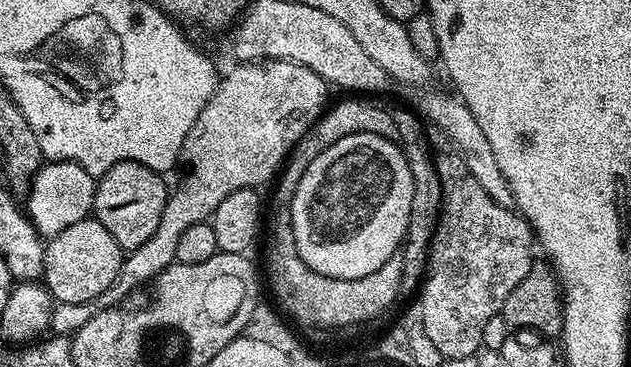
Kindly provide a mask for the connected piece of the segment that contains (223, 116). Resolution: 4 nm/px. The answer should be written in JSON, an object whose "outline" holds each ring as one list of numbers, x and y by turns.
{"outline":[[275,58,264,62,243,62,234,64,230,71,223,73,218,80,218,87,214,89,213,96,204,104,204,112,196,116,196,124,192,124,192,132,182,145,182,156,180,159,180,171,182,170,182,179,178,182,178,187,169,191,164,208,164,216,160,216,160,224,156,227,156,232,140,244,133,252,127,253,122,259,122,267,118,273,118,279,100,296,96,296,87,302,80,304,68,304,67,302,54,302,51,308,51,320,49,329,58,336,73,336,92,316,96,316,102,310,109,310,117,307,137,286,151,283,157,278,160,272,164,272,169,266,174,265,174,253,176,252,176,240,180,240,180,235,187,228,192,228,192,224,205,222,211,214,216,212,220,200,224,196,232,196,232,192,249,190,251,188,262,188,266,181,279,173,283,165,286,151,289,151,292,142,286,139,284,130,290,126,290,117,293,114,310,114,314,116,327,105,326,90,328,83,312,68,304,64,290,62,286,58]]}

